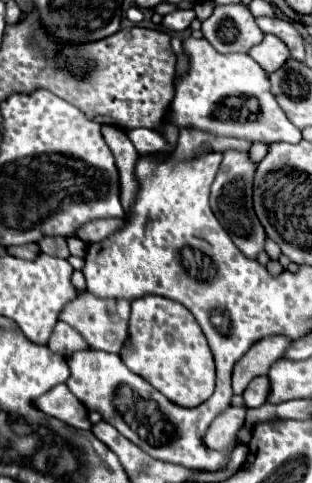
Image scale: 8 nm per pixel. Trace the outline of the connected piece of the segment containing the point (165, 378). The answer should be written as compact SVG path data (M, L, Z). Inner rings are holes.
M146 296L132 302L130 332L120 358L174 404L192 408L214 392L214 360L202 328L180 302L164 296Z

